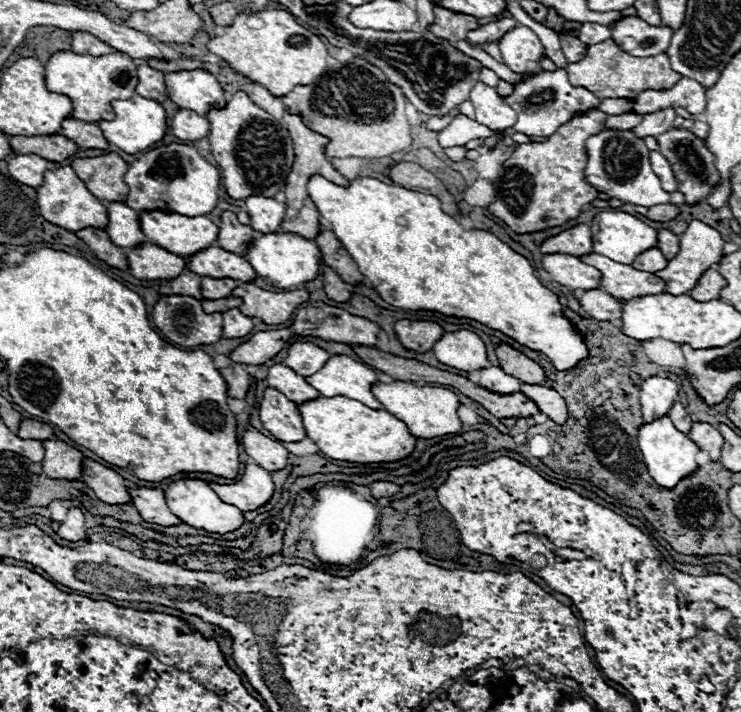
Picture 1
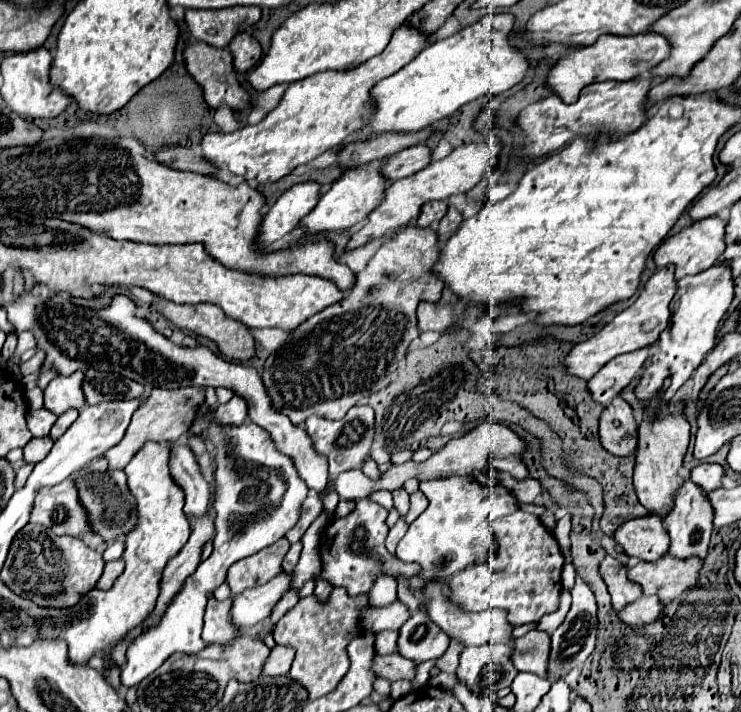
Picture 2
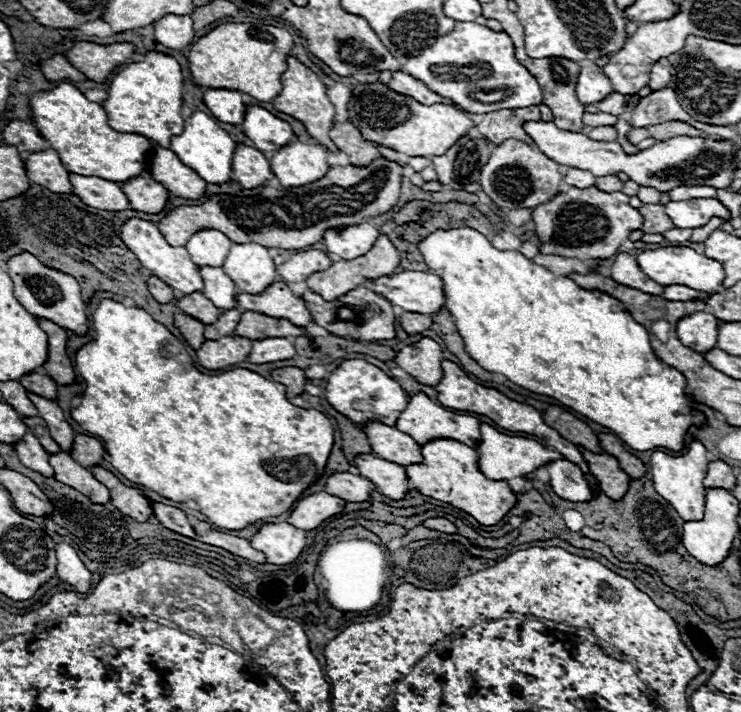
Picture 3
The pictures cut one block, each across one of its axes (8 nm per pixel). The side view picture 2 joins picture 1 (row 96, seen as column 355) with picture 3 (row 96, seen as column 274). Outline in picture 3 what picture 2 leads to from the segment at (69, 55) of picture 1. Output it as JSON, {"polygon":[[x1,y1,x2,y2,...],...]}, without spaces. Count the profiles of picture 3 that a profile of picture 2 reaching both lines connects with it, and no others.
{"polygon":[[148,52,144,62,132,62,124,66,120,72,116,72,108,82,108,98,102,102,108,114,108,124,118,132,134,132,140,136,146,136,154,140,160,146,170,146,170,138,178,136,184,128,184,118,180,116,182,108,182,70,180,64,166,54,160,52]]}

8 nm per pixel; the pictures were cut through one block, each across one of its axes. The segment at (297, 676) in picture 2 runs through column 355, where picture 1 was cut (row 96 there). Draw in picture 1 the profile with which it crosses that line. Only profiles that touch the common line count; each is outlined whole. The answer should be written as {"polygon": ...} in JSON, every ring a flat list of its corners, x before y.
{"polygon":[[612,38,602,44,588,46,586,56,580,62,568,64,566,72,574,86,588,88,600,100,606,100,606,98,634,100,644,90,670,90,682,78,678,72,674,72,670,68,666,54,658,54,658,56,650,56,650,58,630,56,622,48,618,48,618,44]]}

